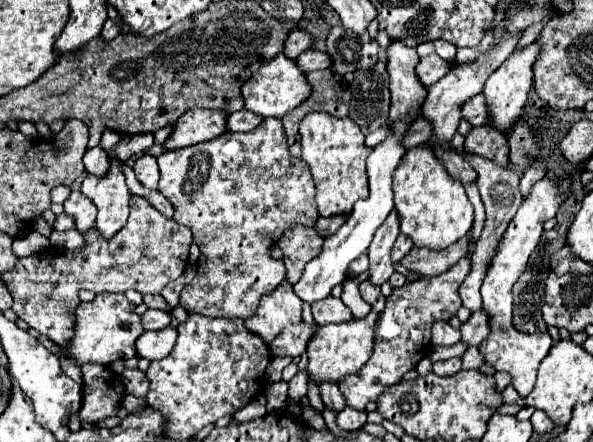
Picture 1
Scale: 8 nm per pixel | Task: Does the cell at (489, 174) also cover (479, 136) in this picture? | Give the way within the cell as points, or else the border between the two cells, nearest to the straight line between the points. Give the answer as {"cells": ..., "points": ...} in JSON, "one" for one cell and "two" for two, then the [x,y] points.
{"cells":"two","points":[[463,149],[471,154],[481,155],[500,167],[509,167]]}

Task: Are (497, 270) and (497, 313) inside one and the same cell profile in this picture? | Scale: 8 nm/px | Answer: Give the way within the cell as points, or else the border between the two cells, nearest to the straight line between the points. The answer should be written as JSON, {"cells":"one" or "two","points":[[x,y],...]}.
{"cells":"one","points":[[498,308]]}

